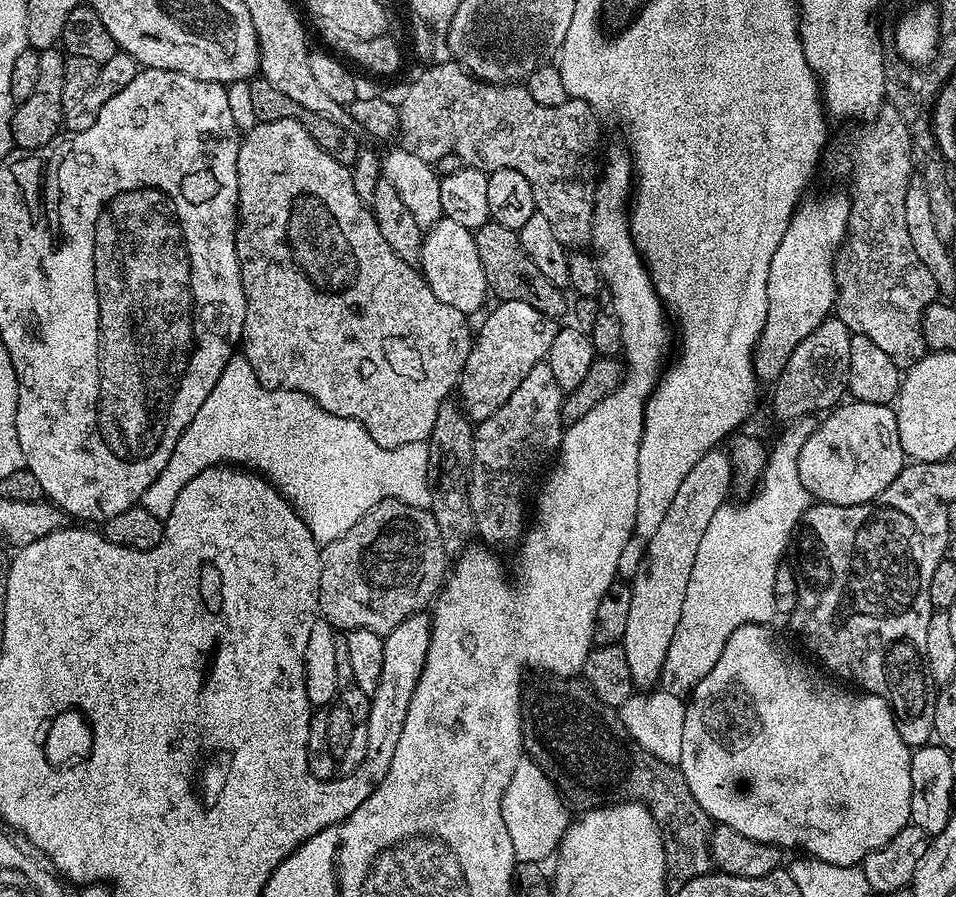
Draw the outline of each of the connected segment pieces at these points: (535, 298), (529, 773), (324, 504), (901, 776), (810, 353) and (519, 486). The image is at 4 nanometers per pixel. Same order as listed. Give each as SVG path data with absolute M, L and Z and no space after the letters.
M491 222L475 229L478 258L482 258L482 270L486 270L488 291L497 301L526 302L526 306L534 306L542 314L560 318L564 311L569 311L570 304L564 301L565 293L550 278L539 272L538 266L530 262L526 250L522 250L519 232L506 226L498 226Z
M522 758L518 766L514 766L514 778L510 778L510 786L502 794L502 822L506 822L506 834L510 836L510 842L514 848L517 861L522 864L540 864L544 859L551 857L556 849L560 847L560 840L570 823L569 805L566 803L559 788L539 764L531 758Z
M236 354L226 362L218 382L214 382L214 390L206 394L206 402L202 402L190 426L186 426L182 438L178 438L178 446L174 446L174 454L170 454L170 462L166 462L162 474L158 474L158 478L146 486L146 494L142 494L139 507L150 510L150 514L165 521L176 504L182 486L186 486L190 478L207 468L239 466L263 476L273 484L304 519L317 544L323 546L334 542L334 538L342 538L342 534L346 534L354 522L384 500L401 500L415 508L431 509L434 488L430 476L428 480L428 464L430 468L430 448L427 443L414 442L401 448L383 448L374 442L374 438L370 438L368 431L356 420L322 410L322 406L318 406L318 402L306 394L262 386L246 357Z
M743 624L738 626L738 630L734 630L734 634L730 634L730 638L726 642L726 646L722 646L722 654L718 658L718 662L714 662L714 670L710 670L710 674L706 674L706 678L702 678L702 682L698 682L698 686L693 688L687 697L685 710L685 726L682 729L682 756L679 762L679 770L686 778L686 786L690 786L690 794L694 794L694 798L698 798L698 806L702 806L702 810L706 810L706 814L715 821L716 824L725 824L734 830L738 830L738 834L746 834L746 838L754 838L763 844L771 844L781 850L787 848L805 848L807 855L813 860L821 860L827 864L834 866L856 866L869 856L874 850L878 850L882 846L886 846L886 842L890 842L890 838L894 838L894 834L898 834L898 830L902 830L910 823L912 815L910 814L910 794L912 787L910 786L910 762L912 761L912 752L908 744L902 742L902 738L898 734L898 726L896 725L896 717L892 714L892 707L881 696L876 696L873 692L865 692L863 690L851 690L847 692L835 679L829 678L823 671L815 672L808 664L803 664L796 656L791 656L784 648L776 645L776 640L772 637L771 627L763 624Z
M829 316L794 348L782 374L772 386L772 410L782 424L793 423L804 416L825 413L845 397L851 341L852 333L845 323L837 316Z
M541 362L526 374L526 378L522 378L518 390L514 390L514 394L510 394L510 398L490 414L490 418L475 425L472 458L466 472L467 490L472 522L485 545L515 545L523 537L526 531L524 503L536 480L536 471L544 463L547 465L560 450L566 427L562 418L565 395L548 363Z

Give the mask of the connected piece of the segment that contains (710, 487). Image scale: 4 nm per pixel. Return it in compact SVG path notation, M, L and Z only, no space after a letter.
M713 450L707 452L694 470L686 474L670 510L666 510L654 538L648 540L644 548L644 557L638 566L636 575L631 577L632 598L630 615L626 621L626 634L622 647L626 654L626 663L630 665L632 683L637 689L652 690L657 687L662 666L666 662L666 650L678 630L678 618L682 618L682 602L686 602L686 582L690 582L690 570L698 554L698 545L710 518L729 499L728 488L733 487L732 457L727 451Z

